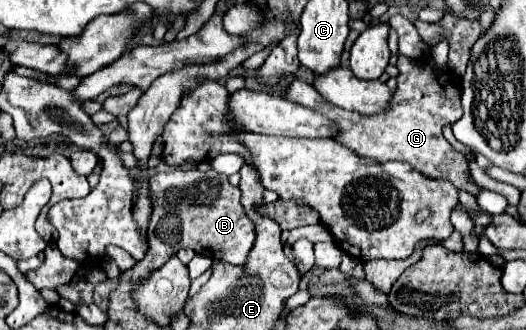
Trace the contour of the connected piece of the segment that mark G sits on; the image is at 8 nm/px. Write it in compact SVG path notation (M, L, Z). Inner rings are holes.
M400 57L396 67L400 69L398 85L392 95L390 107L384 113L376 115L362 115L352 113L346 109L340 109L328 101L308 83L304 83L298 77L292 77L292 81L286 87L286 97L292 99L298 105L310 107L328 119L336 123L336 137L334 141L340 141L340 145L352 149L360 157L368 157L374 161L406 161L414 169L420 169L428 177L442 177L446 181L452 181L452 185L470 191L476 195L476 187L468 183L468 163L462 153L458 153L442 135L442 127L448 123L456 123L462 117L460 107L460 91L454 85L454 77L450 71L440 71L434 67L430 59L416 59L414 63L408 57Z

